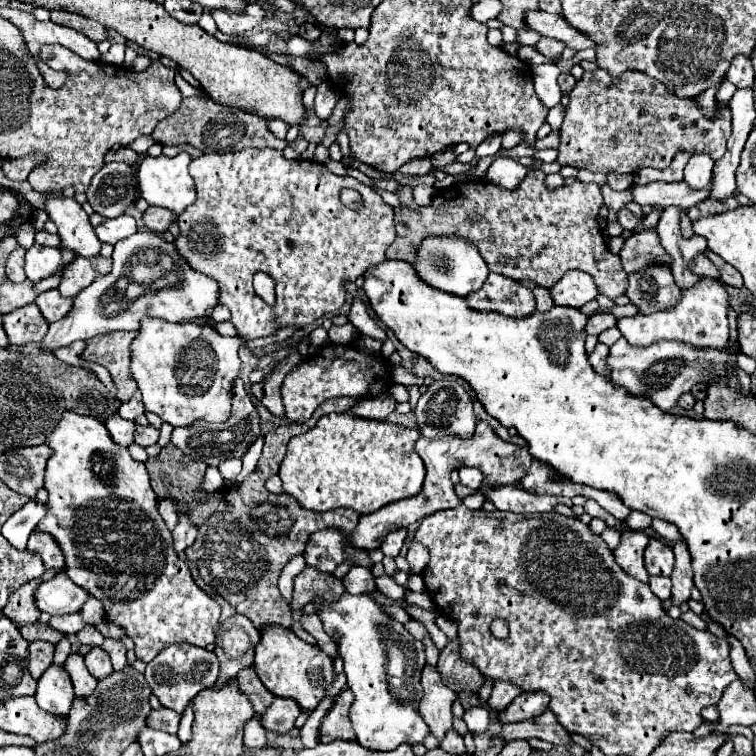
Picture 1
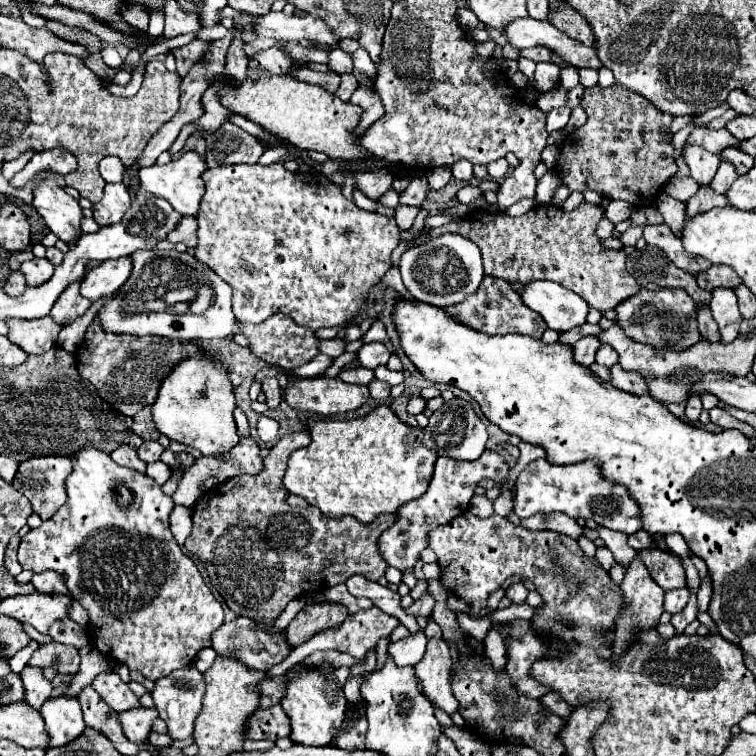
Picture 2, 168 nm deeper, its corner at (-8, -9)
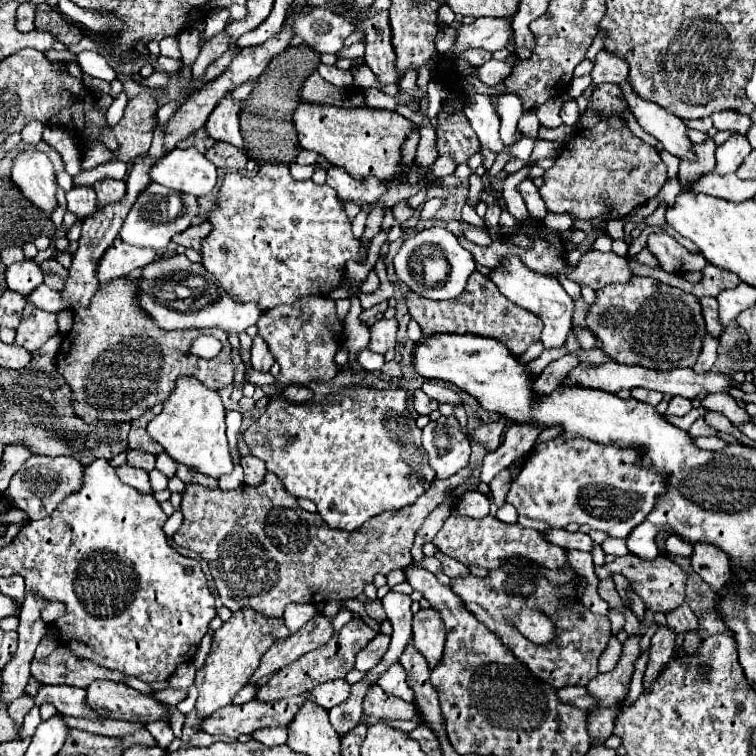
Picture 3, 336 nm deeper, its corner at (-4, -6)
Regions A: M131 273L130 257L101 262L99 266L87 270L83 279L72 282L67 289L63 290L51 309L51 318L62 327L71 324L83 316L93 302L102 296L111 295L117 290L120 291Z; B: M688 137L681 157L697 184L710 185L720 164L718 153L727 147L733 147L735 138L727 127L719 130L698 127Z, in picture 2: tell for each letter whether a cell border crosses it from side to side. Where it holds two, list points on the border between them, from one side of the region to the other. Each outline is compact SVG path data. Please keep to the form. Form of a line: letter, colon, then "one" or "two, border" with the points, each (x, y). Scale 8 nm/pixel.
A: two, border (82, 279), (79, 284), (79, 291), (92, 302)
B: two, border (688, 142), (696, 143), (709, 151), (717, 153)

